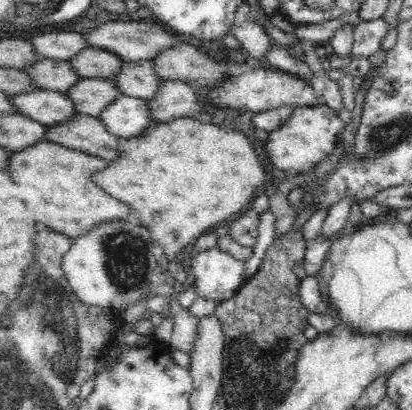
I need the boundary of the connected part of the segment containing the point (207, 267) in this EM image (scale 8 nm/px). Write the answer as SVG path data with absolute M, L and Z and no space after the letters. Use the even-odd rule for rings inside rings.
M215 247L194 252L186 267L197 296L219 304L235 295L245 282L244 263Z

